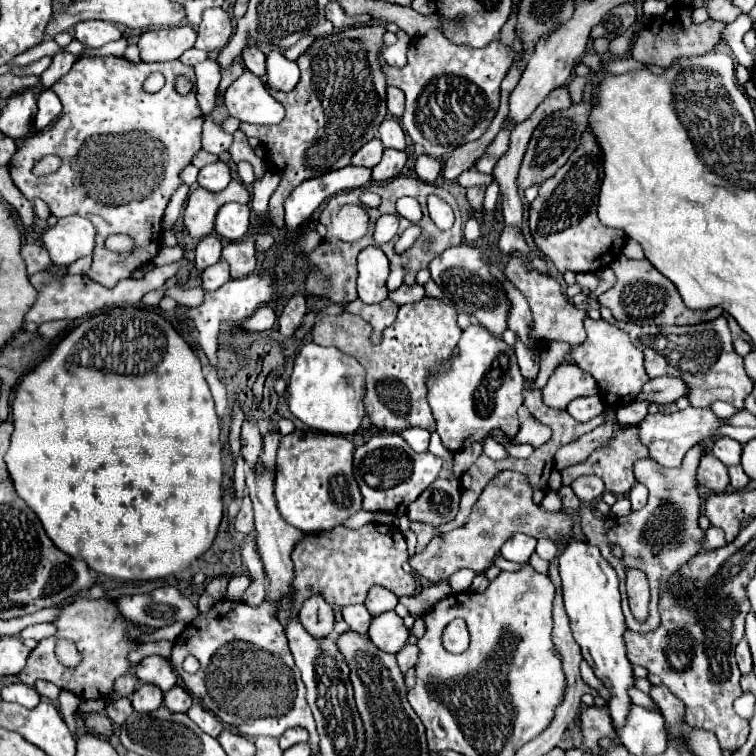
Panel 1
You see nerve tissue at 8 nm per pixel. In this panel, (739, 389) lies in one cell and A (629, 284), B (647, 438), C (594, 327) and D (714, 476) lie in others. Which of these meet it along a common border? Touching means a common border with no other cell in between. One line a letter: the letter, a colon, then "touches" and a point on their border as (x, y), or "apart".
A: touches (655, 324)
B: touches (700, 406)
C: touches (635, 346)
D: apart

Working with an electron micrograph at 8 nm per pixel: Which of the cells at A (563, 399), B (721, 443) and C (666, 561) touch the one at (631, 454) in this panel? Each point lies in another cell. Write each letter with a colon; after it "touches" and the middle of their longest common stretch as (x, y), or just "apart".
A: apart
B: apart
C: touches (591, 475)

